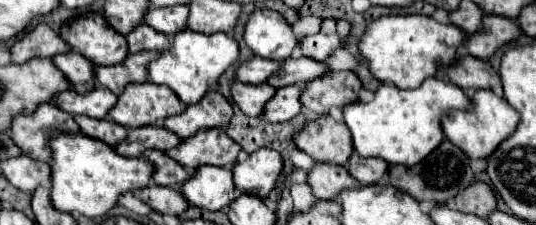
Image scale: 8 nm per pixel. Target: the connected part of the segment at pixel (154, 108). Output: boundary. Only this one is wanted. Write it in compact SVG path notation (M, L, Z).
M153 82L143 84L127 84L119 94L117 104L107 114L113 122L137 128L153 122L161 122L169 116L183 112L185 104L179 102L173 90L167 86L155 86Z

